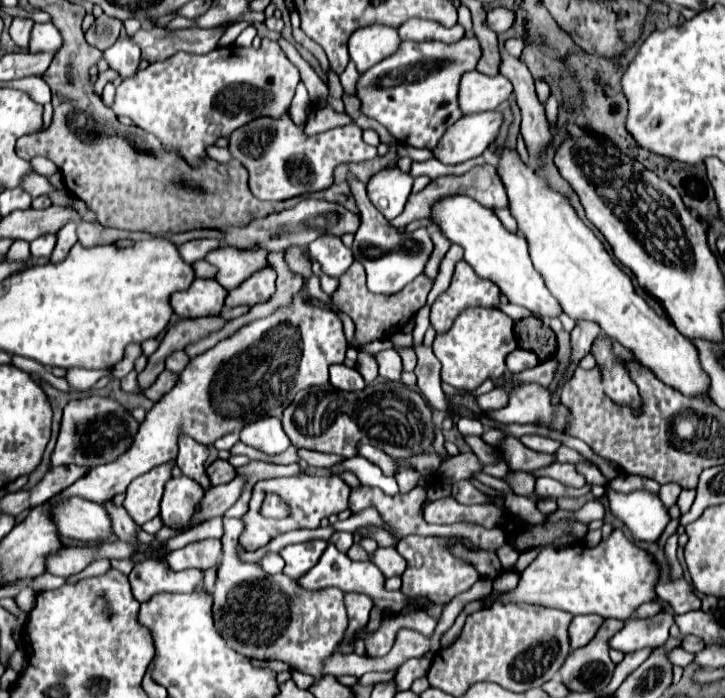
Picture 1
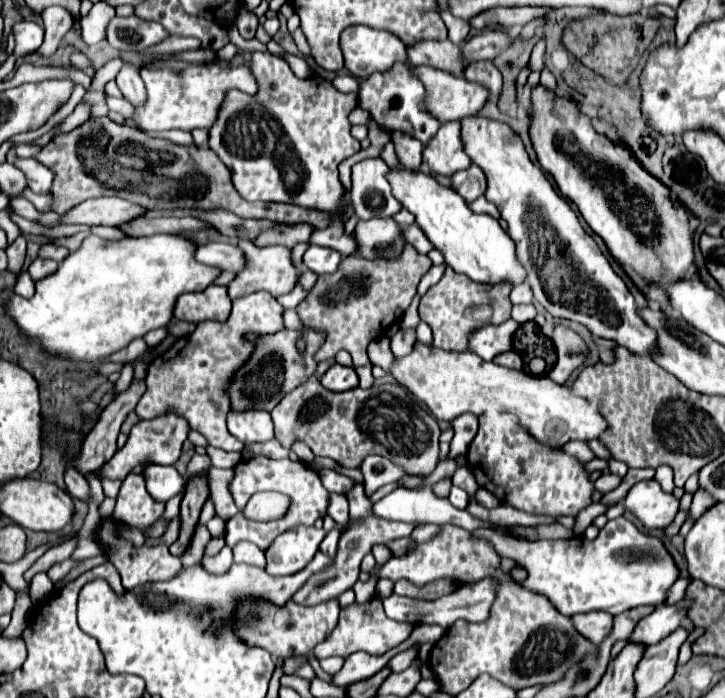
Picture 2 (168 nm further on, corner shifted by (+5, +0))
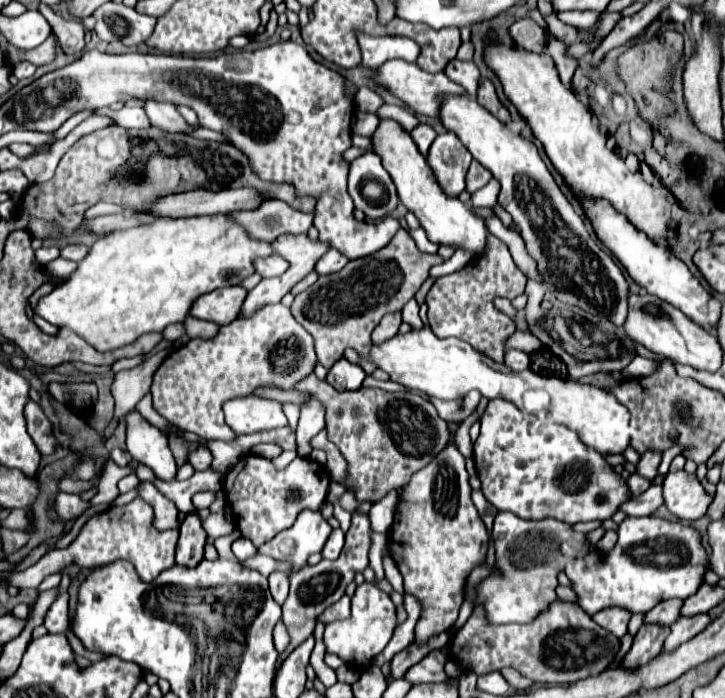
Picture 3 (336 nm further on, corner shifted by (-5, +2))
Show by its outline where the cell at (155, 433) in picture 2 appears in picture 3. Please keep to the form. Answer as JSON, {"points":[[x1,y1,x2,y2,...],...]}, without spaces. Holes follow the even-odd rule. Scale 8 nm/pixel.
{"points":[[198,446,188,454,188,462,196,468,196,470,208,470,210,462,212,462,212,454,206,446]]}

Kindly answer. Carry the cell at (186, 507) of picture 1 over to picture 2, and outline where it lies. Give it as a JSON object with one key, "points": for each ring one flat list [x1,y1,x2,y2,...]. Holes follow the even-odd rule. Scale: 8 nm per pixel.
{"points":[[144,464,142,474,146,480,146,488,150,496,158,502,168,502,172,496,184,490,184,478,178,474,174,466,160,466,160,464]]}

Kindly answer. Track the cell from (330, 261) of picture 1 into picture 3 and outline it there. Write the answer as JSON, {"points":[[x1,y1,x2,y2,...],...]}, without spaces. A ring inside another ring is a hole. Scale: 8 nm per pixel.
{"points":[[330,248,330,250,316,262,316,272,318,272,318,274,334,274,334,272,340,272,346,264,348,264,348,258,346,258,344,254,340,254,338,250]]}

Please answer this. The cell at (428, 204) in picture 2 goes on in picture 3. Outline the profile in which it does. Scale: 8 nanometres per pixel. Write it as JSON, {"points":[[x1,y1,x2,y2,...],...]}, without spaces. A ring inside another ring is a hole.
{"points":[[382,120,376,134,372,136,374,152,380,154,384,168,394,178,394,184,398,188,400,202,420,220,420,226,426,230,430,242,440,246,454,246,470,252,474,258,476,254,484,254,488,246,488,228,486,220,482,216,476,216,470,206,460,202,456,196,444,194,444,190,438,186,434,170,428,166,426,158,416,148,414,140,402,126,394,120]]}

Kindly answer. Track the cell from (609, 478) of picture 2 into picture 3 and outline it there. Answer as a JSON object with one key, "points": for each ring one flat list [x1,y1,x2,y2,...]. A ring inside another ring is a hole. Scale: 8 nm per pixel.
{"points":[[630,474,626,478,626,486,630,490,630,496,638,496,638,494,642,494,650,486,650,480,646,480,644,476,638,476,638,474]]}

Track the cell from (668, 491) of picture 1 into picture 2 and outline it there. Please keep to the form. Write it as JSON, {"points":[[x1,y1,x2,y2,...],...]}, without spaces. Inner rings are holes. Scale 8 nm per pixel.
{"points":[[658,466,656,468,656,476,654,476,658,482,660,482,660,486,664,488,664,492,672,492,674,490,674,482,672,482,672,468,668,468,668,466]]}

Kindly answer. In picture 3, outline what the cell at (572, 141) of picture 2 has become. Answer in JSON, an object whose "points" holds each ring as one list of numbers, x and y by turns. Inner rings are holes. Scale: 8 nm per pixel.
{"points":[[488,46,484,56,486,64,498,74,504,94,532,126,532,132,542,142,552,166,564,176,572,190,578,192,580,198,608,200,640,232,646,232,652,242,670,246,672,202,658,186,648,184,640,170,632,172,616,148,606,146,608,136,594,122,594,114,560,82,552,58,548,54,532,54,506,46]]}

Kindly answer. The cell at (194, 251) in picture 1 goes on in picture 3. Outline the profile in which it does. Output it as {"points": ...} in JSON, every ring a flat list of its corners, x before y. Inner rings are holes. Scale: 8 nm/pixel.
{"points":[[270,254,270,258,256,258,254,260,254,270,260,276,280,276,286,268,288,268,288,262,278,254]]}

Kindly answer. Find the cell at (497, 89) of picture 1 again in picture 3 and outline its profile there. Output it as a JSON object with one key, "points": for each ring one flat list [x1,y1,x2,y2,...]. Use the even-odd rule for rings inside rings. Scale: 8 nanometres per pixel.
{"points":[[390,60,384,66,378,68,378,78,376,78,382,86,386,86,394,96,398,96,402,102,410,104,414,108,414,112,424,114,424,116,438,116,438,110,442,108,442,98,446,94,466,94,466,90,462,90,462,86,458,86,456,82,452,82,444,72,426,72,416,64,410,62,402,62,402,60]]}

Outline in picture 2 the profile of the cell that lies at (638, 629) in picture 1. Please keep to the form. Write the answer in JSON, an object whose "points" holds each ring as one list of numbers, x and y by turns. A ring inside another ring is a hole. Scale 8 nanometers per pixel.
{"points":[[686,598,676,604,656,606,656,610,650,616,646,616,638,622,636,630,630,636,630,642,644,642,646,646,656,644,664,636,672,634,682,624,686,614,688,614,688,600]]}

